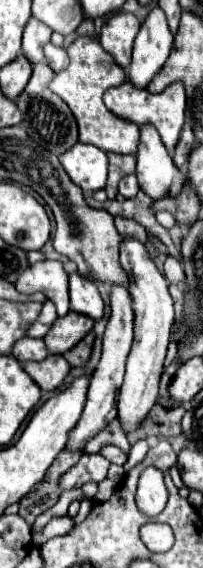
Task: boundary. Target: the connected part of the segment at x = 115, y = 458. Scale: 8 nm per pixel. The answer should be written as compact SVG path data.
M104 444L104 446L100 448L100 454L102 454L104 458L108 458L112 464L124 464L126 458L128 458L118 446L112 446L112 444Z

